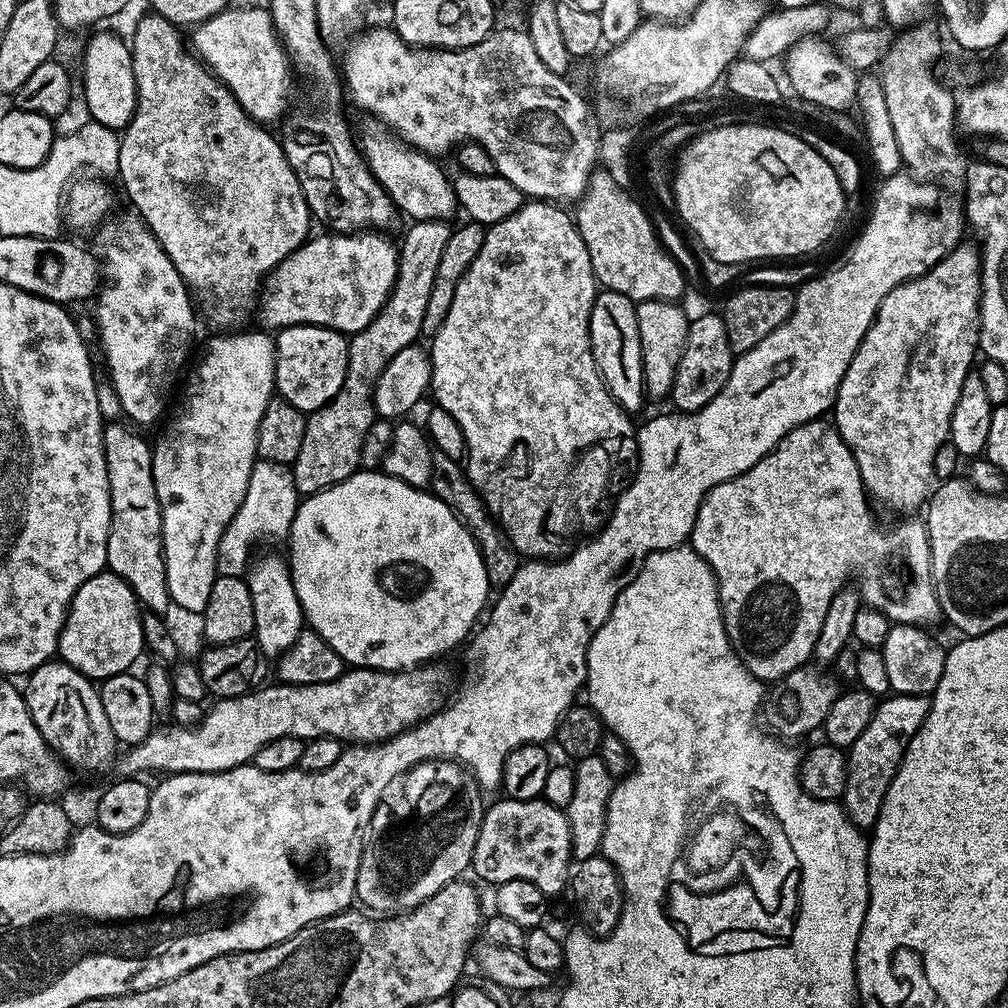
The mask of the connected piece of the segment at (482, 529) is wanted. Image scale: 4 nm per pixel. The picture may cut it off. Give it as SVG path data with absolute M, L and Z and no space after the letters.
M438 451L432 453L432 470L435 479L440 479L440 485L434 488L435 495L439 496L450 506L450 510L468 528L468 533L472 535L474 542L482 556L482 562L488 575L488 583L493 589L505 588L514 578L514 574L520 568L522 557L516 551L516 547L508 541L508 535L500 527L497 517L489 512L480 495L472 489L472 483L468 481L467 475L457 461L452 460L446 454Z

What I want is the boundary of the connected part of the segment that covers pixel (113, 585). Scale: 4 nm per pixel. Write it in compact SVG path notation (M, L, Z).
M100 572L82 582L74 594L60 631L59 659L93 682L129 671L146 648L141 615L142 605L127 582L113 572Z

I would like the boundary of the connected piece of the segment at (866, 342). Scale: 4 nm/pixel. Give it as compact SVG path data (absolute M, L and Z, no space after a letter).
M967 242L957 244L956 249L952 252L947 252L929 272L921 276L915 276L913 280L900 284L894 290L890 290L890 294L886 294L886 298L882 298L882 306L878 310L870 330L866 330L866 334L862 338L862 342L858 346L858 350L854 354L854 358L850 362L850 366L836 391L836 403L834 405L834 417L836 416L836 420L834 419L834 427L846 442L848 449L852 451L854 462L861 472L861 481L864 483L865 493L871 499L873 496L882 507L893 508L896 512L902 512L898 514L915 513L915 508L920 503L921 507L929 499L930 489L934 484L932 467L934 466L935 454L938 453L940 446L949 441L950 422L954 414L954 406L958 402L958 394L962 390L962 382L968 377L968 373L973 371L974 361L978 356L982 252L975 243L972 244L967 244Z

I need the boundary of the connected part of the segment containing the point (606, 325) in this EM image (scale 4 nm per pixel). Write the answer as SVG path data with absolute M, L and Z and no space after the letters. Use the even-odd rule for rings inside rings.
M597 291L594 306L590 310L588 329L594 362L598 366L604 385L608 387L608 393L619 402L625 412L636 414L636 411L643 406L644 400L646 401L644 363L638 334L636 304L617 292Z

